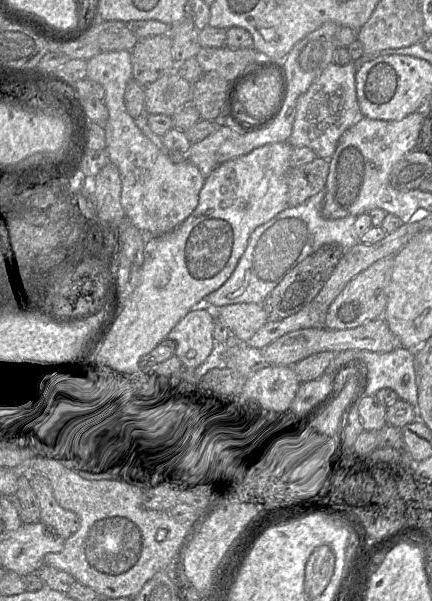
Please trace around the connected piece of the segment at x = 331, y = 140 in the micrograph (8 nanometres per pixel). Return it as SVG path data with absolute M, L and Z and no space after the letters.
M352 61L344 66L332 62L298 98L292 132L287 140L292 148L306 147L313 151L315 158L331 158L342 133L364 117L357 104L355 74Z

